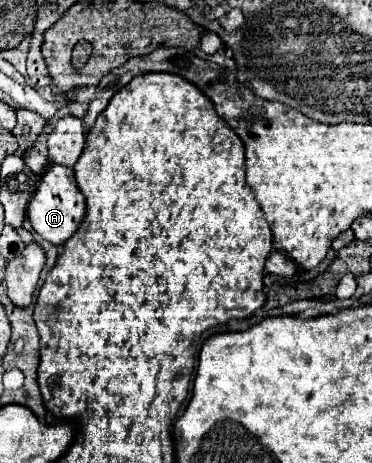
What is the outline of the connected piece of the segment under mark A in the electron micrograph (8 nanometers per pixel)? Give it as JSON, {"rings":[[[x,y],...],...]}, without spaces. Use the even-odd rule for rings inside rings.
{"rings":[[[56,164],[48,166],[34,198],[28,204],[28,218],[32,222],[34,232],[38,232],[50,244],[56,244],[56,246],[64,244],[76,232],[80,220],[84,218],[84,212],[86,212],[86,200],[76,184],[74,170],[66,166],[56,166]]]}

